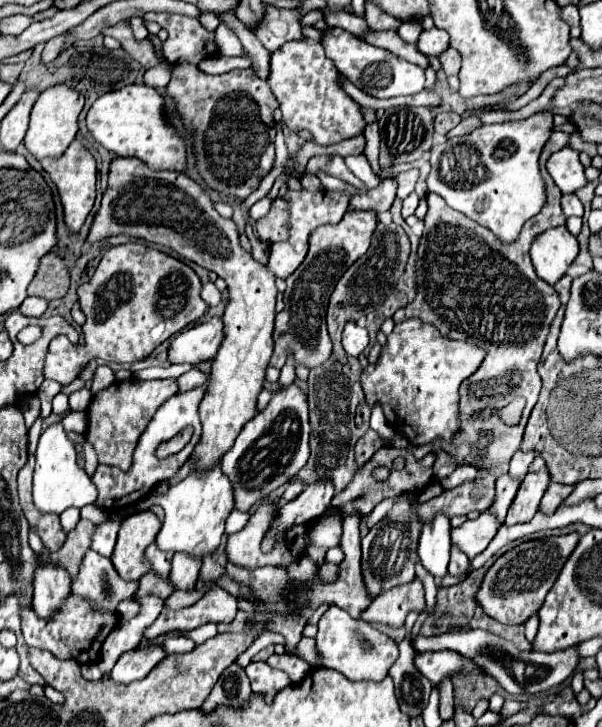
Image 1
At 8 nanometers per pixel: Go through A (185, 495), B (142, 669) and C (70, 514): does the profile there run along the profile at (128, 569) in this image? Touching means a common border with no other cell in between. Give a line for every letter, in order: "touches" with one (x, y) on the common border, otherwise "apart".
A: touches (157, 532)
B: apart
C: apart

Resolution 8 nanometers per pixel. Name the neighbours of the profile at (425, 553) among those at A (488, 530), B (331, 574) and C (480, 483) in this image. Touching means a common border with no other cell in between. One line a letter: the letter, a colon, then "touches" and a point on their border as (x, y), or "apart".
A: touches (449, 537)
B: apart
C: touches (436, 515)

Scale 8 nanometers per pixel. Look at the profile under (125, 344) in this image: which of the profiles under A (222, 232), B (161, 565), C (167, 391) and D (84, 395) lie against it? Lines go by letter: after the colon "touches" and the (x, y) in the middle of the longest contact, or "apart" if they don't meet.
A: touches (151, 244)
B: apart
C: apart
D: apart

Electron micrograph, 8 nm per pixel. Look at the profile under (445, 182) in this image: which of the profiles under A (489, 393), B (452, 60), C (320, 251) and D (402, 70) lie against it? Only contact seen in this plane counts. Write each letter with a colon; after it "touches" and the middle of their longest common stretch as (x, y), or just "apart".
A: touches (472, 219)
B: apart
C: apart
D: apart

